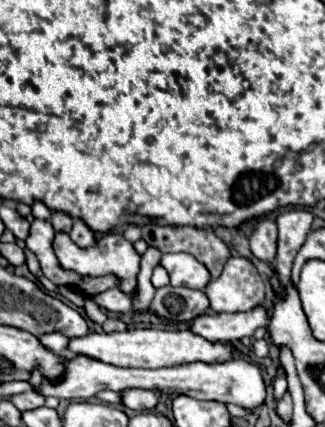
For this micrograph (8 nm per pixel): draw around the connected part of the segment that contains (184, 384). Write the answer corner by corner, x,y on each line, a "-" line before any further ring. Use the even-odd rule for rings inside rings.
74,355
68,361
64,379
60,383
50,383
48,379
42,381
42,395
54,395
58,399
88,399
98,391
112,389
112,391
126,391
126,389
150,389
162,391
170,395
188,395
194,399
208,399
208,401
222,401
234,403
246,409
256,409
266,399
266,383
262,379
262,371
258,365
246,359
230,359
226,363
188,363
178,367
164,367
164,369
130,369
130,367
112,367
110,363
100,363
98,359
88,359
88,355

